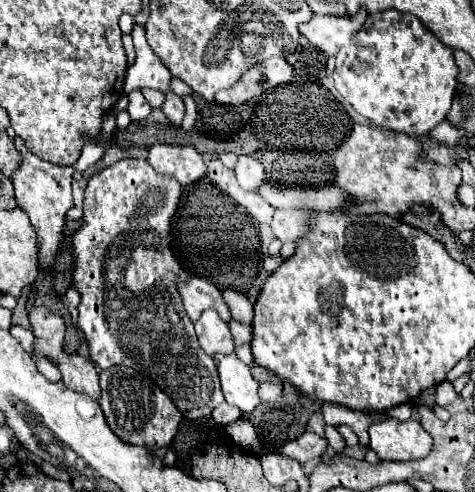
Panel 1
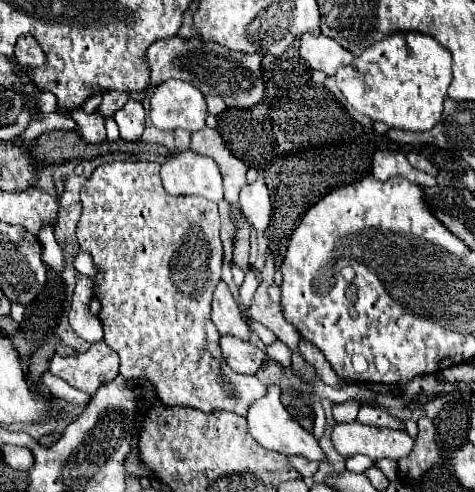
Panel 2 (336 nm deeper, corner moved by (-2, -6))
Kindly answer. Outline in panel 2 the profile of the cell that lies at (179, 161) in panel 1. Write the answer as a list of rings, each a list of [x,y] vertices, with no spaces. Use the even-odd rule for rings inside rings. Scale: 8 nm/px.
[[[193,150],[179,152],[161,166],[163,188],[171,196],[203,196],[207,200],[223,200],[221,174],[215,162]]]

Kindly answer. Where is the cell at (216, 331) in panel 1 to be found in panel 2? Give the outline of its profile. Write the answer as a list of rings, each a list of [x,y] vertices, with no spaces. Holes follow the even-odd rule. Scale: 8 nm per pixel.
[[[221,336],[221,348],[227,364],[239,374],[255,374],[267,358],[263,350],[235,336]]]

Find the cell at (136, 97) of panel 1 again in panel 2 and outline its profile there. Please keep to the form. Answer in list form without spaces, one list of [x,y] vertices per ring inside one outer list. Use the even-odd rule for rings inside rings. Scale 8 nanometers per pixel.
[[[127,100],[127,104],[115,114],[115,122],[123,140],[139,140],[145,128],[145,110],[141,102]]]

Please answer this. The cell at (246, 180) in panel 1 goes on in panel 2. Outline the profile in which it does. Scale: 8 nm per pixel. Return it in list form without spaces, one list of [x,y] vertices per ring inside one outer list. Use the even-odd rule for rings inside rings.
[[[255,180],[253,184],[245,184],[241,188],[239,206],[245,218],[257,232],[265,232],[271,220],[271,192],[263,180]]]

